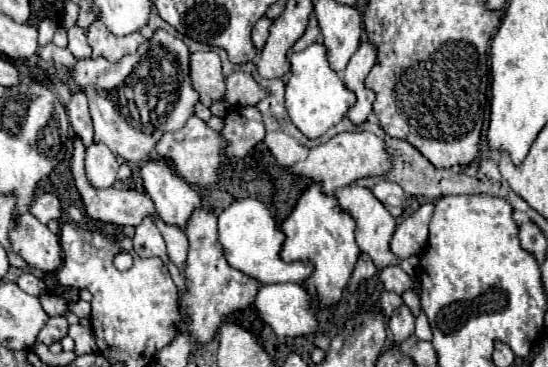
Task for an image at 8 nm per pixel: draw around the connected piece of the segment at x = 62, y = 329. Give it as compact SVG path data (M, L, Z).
M50 316L48 322L44 324L44 328L40 330L38 334L38 340L42 340L46 346L56 342L56 340L62 340L68 332L68 322L64 316Z

